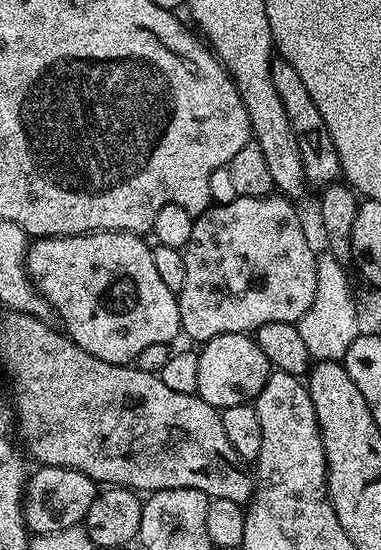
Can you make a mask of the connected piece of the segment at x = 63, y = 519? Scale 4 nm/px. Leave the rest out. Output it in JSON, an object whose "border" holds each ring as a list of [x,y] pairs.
{"border":[[[41,465],[34,473],[32,470],[23,502],[25,523],[29,526],[30,534],[59,533],[80,526],[87,511],[91,511],[91,503],[95,503],[98,492],[98,482],[92,481],[78,469],[68,469],[62,465]]]}

